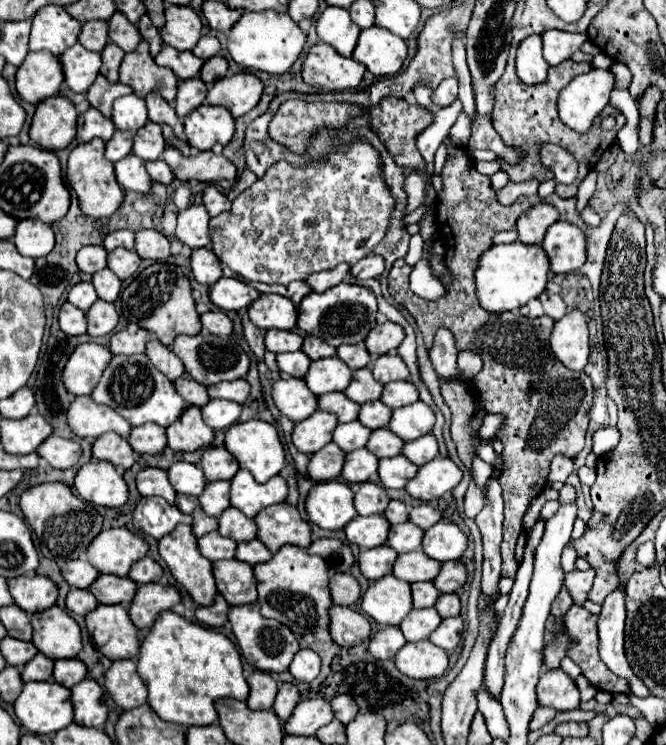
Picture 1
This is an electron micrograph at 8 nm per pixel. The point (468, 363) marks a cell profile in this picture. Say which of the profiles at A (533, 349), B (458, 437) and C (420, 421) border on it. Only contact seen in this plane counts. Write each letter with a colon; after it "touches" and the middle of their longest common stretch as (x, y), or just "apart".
A: touches (481, 362)
B: touches (457, 381)
C: apart

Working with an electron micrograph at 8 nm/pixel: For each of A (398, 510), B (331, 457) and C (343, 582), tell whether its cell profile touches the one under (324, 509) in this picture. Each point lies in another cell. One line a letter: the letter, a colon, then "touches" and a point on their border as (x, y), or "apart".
A: apart
B: touches (328, 480)
C: apart

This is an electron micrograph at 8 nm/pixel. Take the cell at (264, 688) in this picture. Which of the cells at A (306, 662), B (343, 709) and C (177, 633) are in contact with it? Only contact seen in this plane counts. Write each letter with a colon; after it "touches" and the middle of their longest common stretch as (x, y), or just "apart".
A: apart
B: apart
C: touches (248, 687)

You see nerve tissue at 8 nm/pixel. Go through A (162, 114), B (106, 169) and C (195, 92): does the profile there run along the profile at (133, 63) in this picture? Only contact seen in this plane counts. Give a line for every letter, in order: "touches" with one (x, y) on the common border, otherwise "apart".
A: touches (160, 95)
B: apart
C: touches (176, 92)

